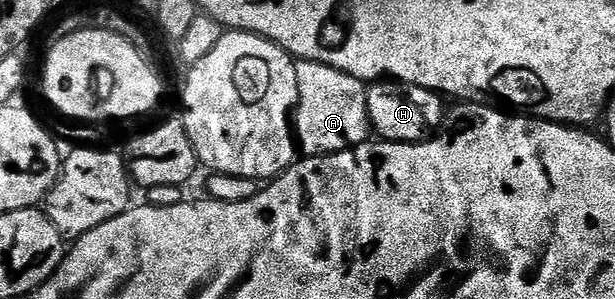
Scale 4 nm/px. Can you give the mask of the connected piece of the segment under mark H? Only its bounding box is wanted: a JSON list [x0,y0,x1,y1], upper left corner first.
[367,81,445,143]

